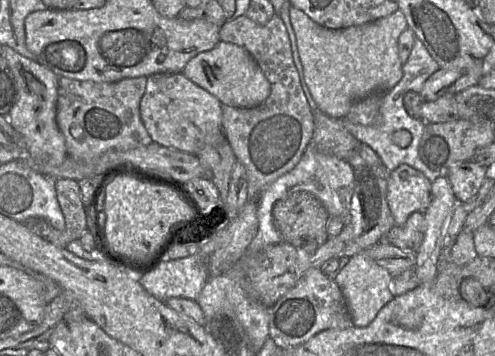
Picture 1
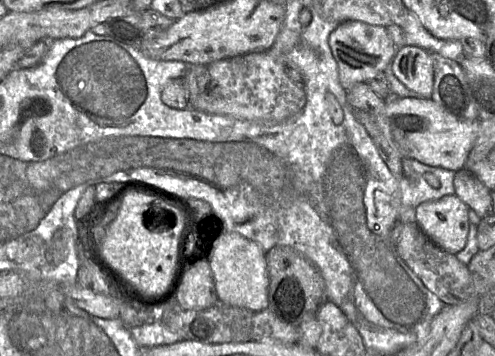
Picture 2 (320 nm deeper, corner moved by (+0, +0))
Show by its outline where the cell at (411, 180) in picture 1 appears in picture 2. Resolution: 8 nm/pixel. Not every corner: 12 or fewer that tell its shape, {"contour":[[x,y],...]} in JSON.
{"contour":[[456,195],[419,205],[415,222],[455,255],[468,241],[470,208]]}

